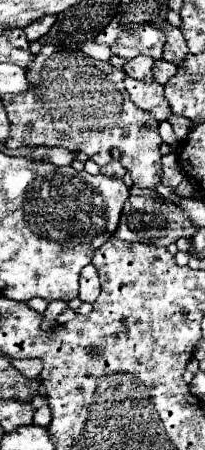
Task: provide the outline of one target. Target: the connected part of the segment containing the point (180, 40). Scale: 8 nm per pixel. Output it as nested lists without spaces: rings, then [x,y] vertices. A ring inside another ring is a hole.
[[[167,24],[167,42],[165,42],[165,52],[163,52],[163,58],[167,60],[167,62],[173,62],[173,64],[181,64],[183,60],[185,60],[185,56],[189,54],[189,48],[187,48],[187,44],[185,44],[185,38],[183,38],[183,34],[177,30],[177,28],[173,28],[171,24]]]

